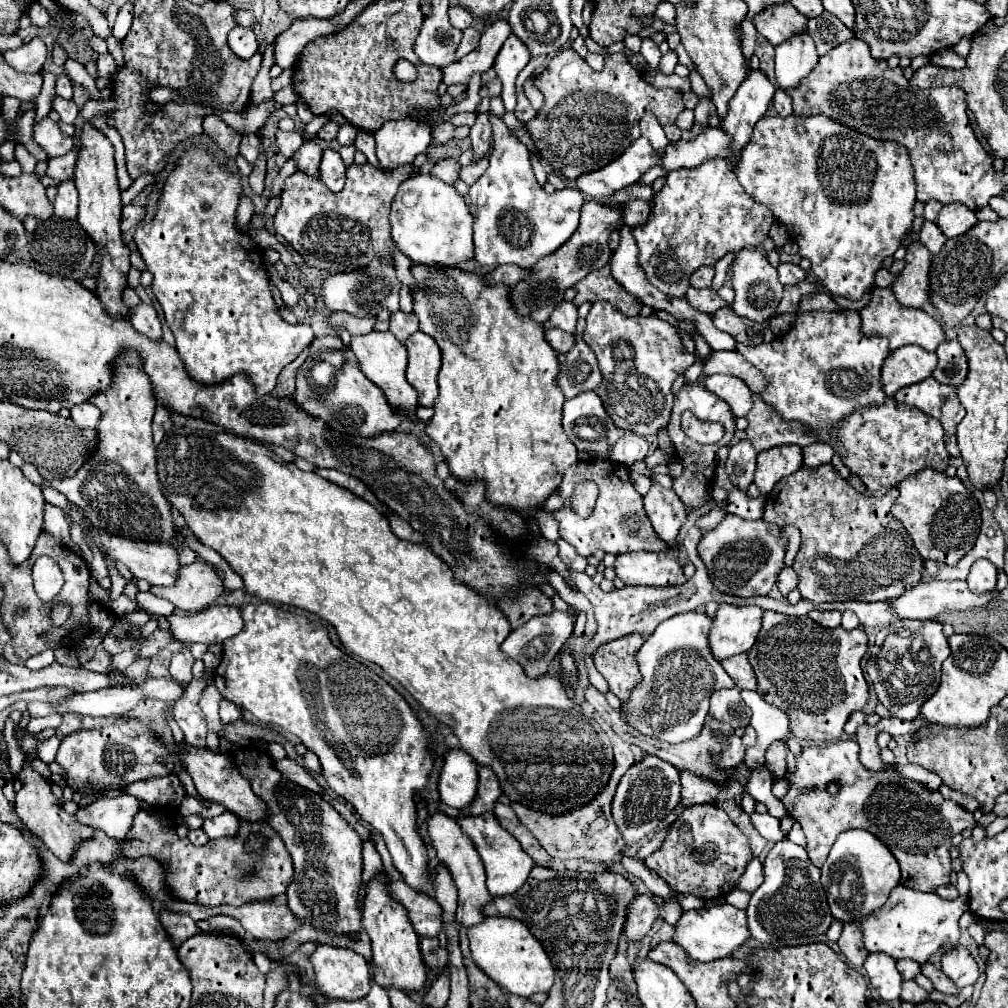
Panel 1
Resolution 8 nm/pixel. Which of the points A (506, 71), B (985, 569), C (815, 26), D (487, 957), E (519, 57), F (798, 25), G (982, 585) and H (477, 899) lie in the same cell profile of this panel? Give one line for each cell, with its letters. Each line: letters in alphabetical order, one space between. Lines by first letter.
A E
B G
C
D
F
H

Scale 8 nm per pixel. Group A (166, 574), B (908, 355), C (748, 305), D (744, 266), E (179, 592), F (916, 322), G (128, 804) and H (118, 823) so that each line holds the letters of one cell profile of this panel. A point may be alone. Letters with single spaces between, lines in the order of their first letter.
A
B
C D
E
F
G H

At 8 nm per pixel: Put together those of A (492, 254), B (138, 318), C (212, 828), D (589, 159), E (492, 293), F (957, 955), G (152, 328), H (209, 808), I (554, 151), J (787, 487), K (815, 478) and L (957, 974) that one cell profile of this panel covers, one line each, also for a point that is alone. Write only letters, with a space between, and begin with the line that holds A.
A
B G
C
D I
E
F L
H
J K

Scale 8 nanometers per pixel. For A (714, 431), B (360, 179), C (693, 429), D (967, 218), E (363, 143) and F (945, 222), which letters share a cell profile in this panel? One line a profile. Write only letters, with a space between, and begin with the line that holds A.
A C
B
D F
E

